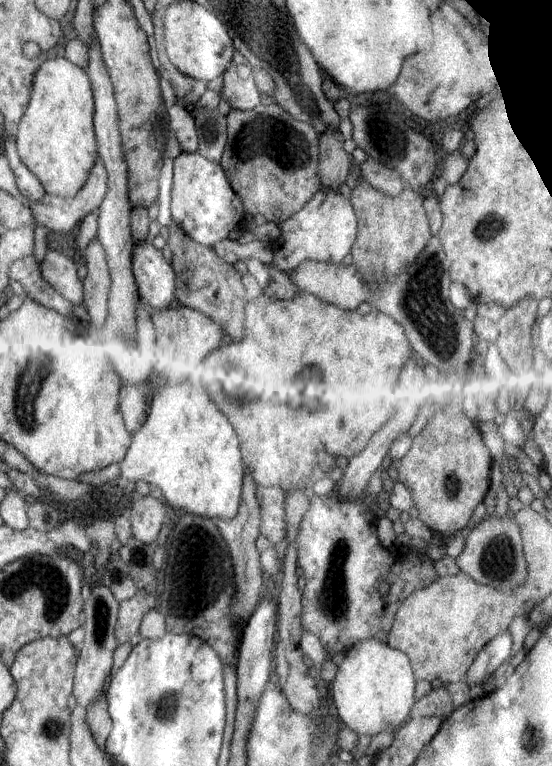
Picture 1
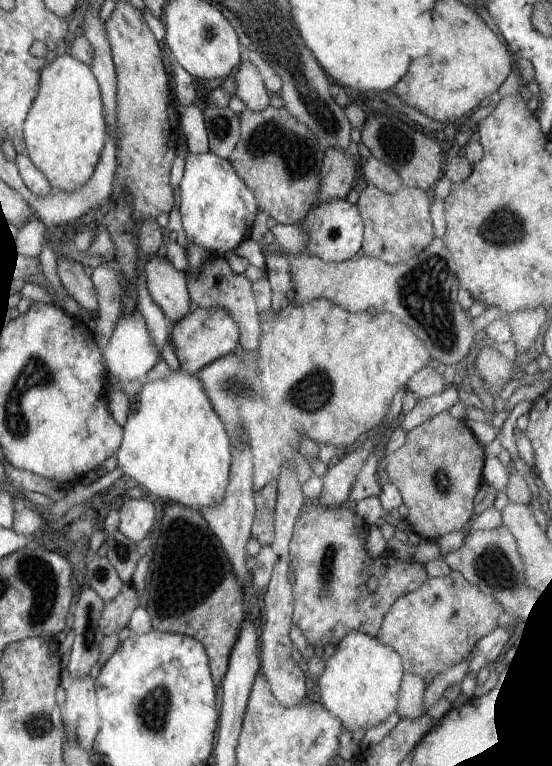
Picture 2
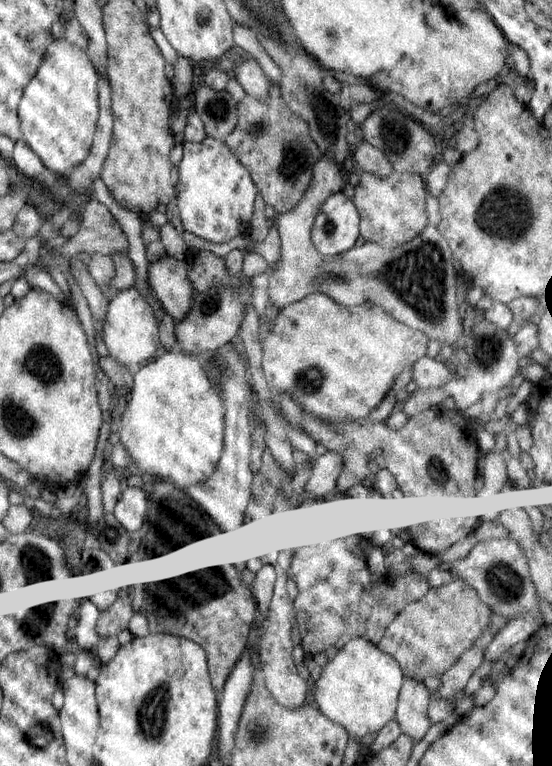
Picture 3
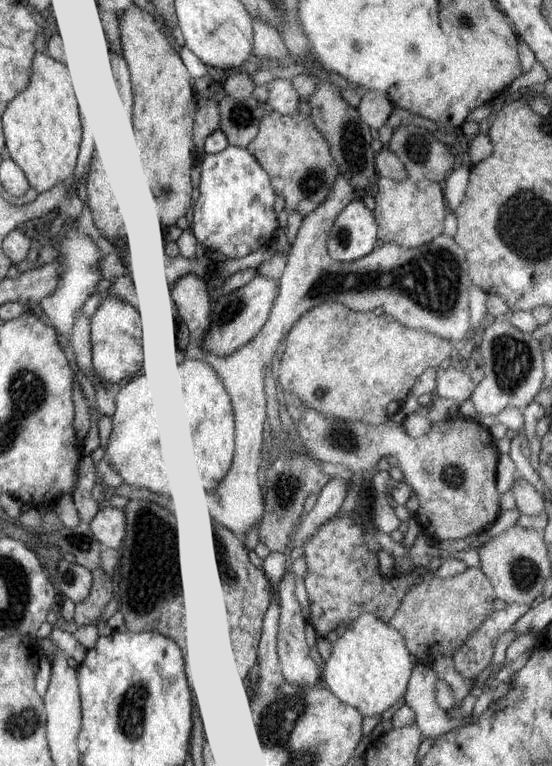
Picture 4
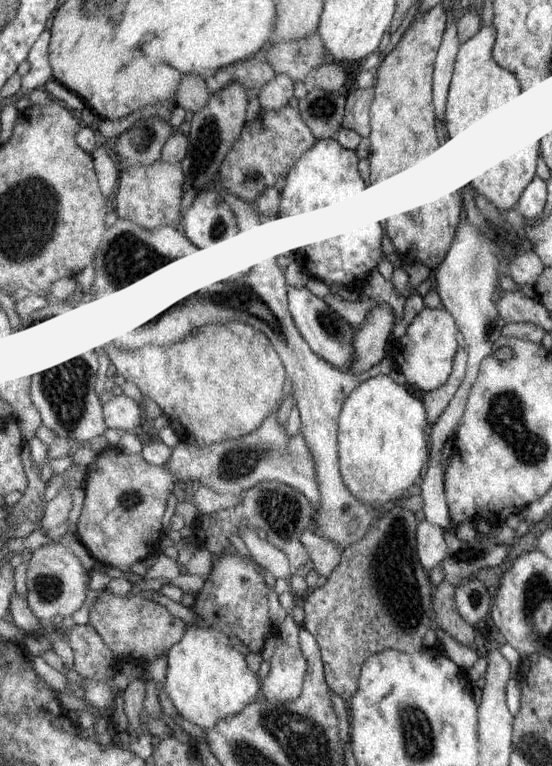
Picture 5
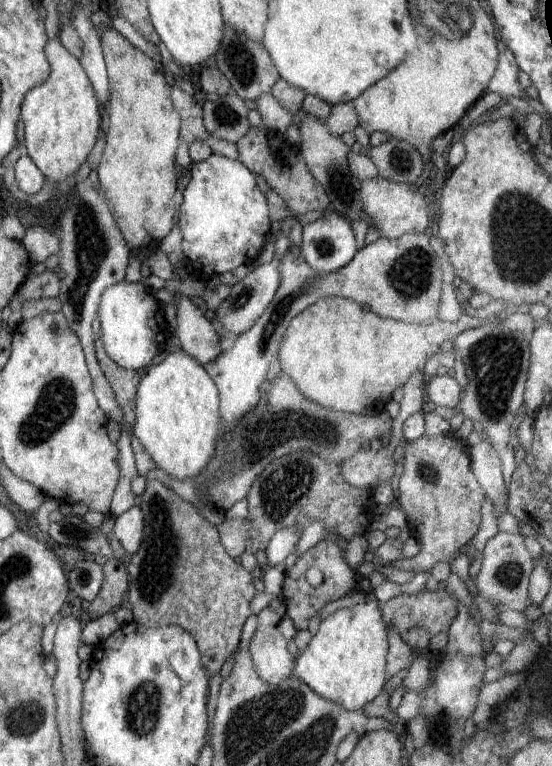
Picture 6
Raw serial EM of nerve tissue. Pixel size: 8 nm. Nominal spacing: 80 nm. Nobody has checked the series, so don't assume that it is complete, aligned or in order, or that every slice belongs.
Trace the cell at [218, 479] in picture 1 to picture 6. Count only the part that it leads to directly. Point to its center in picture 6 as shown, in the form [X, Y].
[177, 407]

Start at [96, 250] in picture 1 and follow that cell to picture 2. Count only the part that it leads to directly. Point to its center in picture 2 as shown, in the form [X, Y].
[107, 286]

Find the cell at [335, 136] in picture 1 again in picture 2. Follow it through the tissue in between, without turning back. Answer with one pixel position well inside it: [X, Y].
[337, 174]

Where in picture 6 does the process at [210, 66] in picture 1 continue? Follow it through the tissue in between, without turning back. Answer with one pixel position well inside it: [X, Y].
[184, 7]

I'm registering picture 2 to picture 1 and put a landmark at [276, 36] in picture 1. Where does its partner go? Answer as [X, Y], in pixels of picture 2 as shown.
[285, 36]

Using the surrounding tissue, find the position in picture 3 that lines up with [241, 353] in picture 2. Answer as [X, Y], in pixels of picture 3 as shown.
[238, 341]

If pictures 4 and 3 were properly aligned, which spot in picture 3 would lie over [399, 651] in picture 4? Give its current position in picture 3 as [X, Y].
[388, 666]

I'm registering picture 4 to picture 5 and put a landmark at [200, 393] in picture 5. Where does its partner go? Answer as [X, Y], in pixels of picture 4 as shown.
[373, 367]

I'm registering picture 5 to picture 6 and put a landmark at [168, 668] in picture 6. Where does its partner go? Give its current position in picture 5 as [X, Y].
[394, 692]

